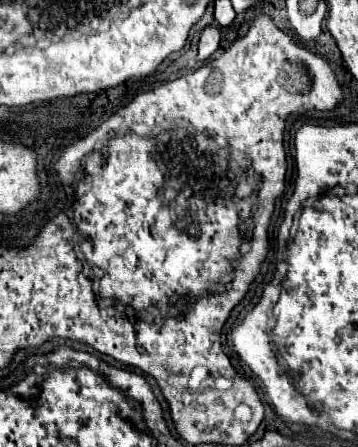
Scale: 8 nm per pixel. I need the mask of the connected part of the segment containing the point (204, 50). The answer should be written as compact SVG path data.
M208 26L202 36L200 36L200 44L198 44L198 60L206 60L210 58L216 48L220 44L220 30L216 30L216 26Z

